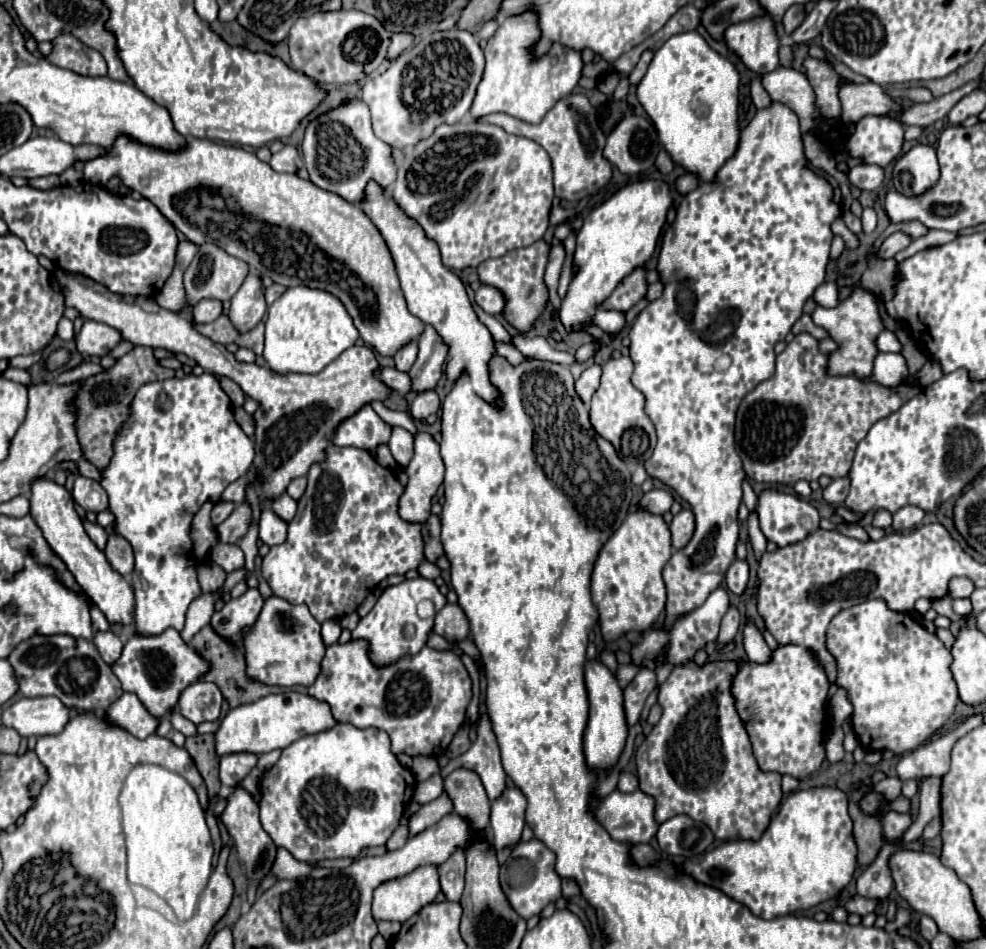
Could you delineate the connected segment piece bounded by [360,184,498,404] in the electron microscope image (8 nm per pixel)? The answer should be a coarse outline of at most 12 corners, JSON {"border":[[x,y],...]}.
{"border":[[368,184],[360,208],[392,252],[408,310],[494,404],[494,340],[438,246]]}

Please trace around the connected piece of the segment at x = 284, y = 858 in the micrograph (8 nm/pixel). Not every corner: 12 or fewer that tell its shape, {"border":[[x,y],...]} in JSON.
{"border":[[278,848],[270,874],[278,880],[306,876],[312,864]]}

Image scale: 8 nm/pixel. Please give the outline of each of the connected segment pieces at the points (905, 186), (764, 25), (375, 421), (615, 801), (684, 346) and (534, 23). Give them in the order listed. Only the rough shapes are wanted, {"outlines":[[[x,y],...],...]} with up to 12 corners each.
{"outlines":[[[916,144],[892,168],[894,188],[918,196],[936,184],[936,150]],[[768,12],[728,26],[722,40],[756,74],[780,66]],[[362,406],[334,430],[336,446],[374,450],[392,428]],[[614,790],[596,816],[614,840],[646,844],[654,798]],[[756,112],[662,238],[630,328],[696,516],[666,626],[736,558],[740,400],[824,282],[832,186]],[[532,8],[484,48],[470,116],[536,124],[576,88],[582,54],[542,34]]]}

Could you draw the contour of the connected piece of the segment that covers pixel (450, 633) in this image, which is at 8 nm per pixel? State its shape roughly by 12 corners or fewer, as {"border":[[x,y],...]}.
{"border":[[458,604],[434,618],[434,632],[448,642],[468,638],[470,626]]}

